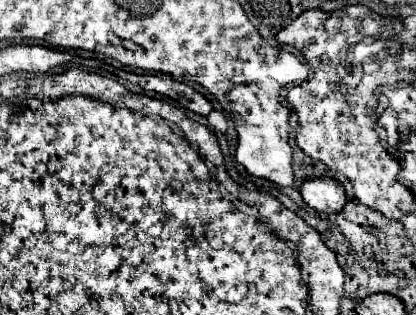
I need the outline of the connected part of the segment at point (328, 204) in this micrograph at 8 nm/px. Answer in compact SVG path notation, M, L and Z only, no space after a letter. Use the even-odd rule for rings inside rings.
M329 176L307 178L299 190L307 206L315 208L317 212L339 212L347 202L341 182Z

